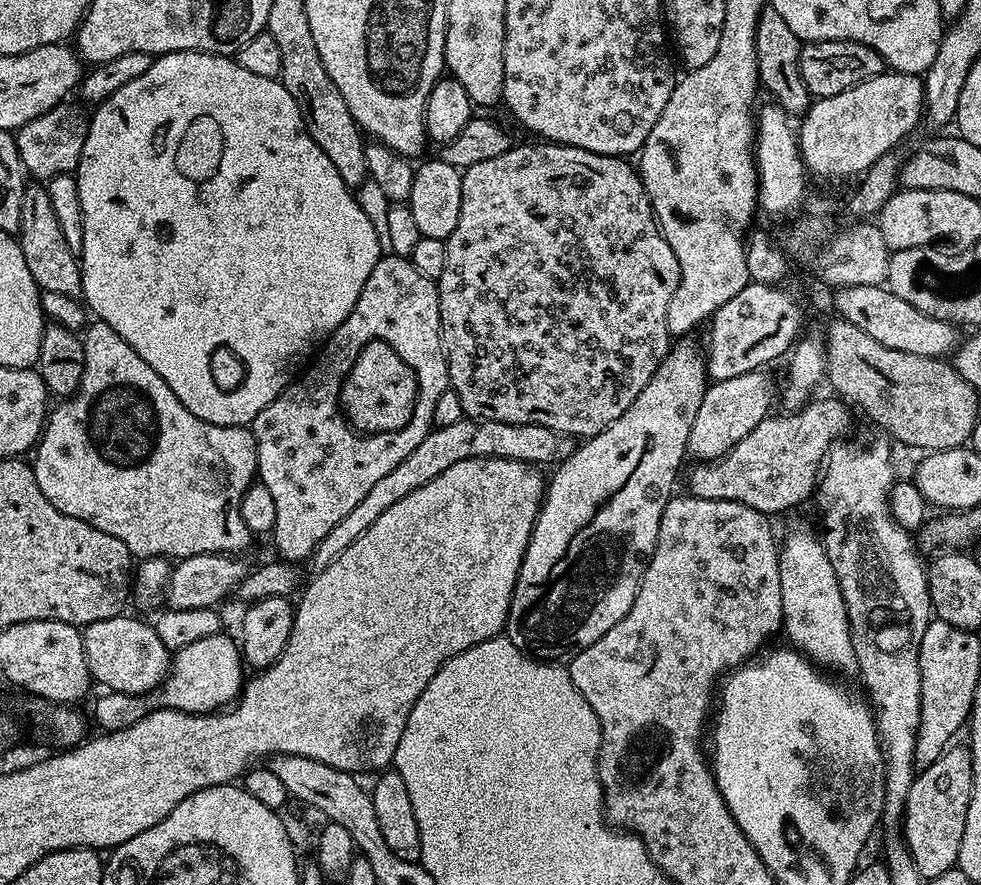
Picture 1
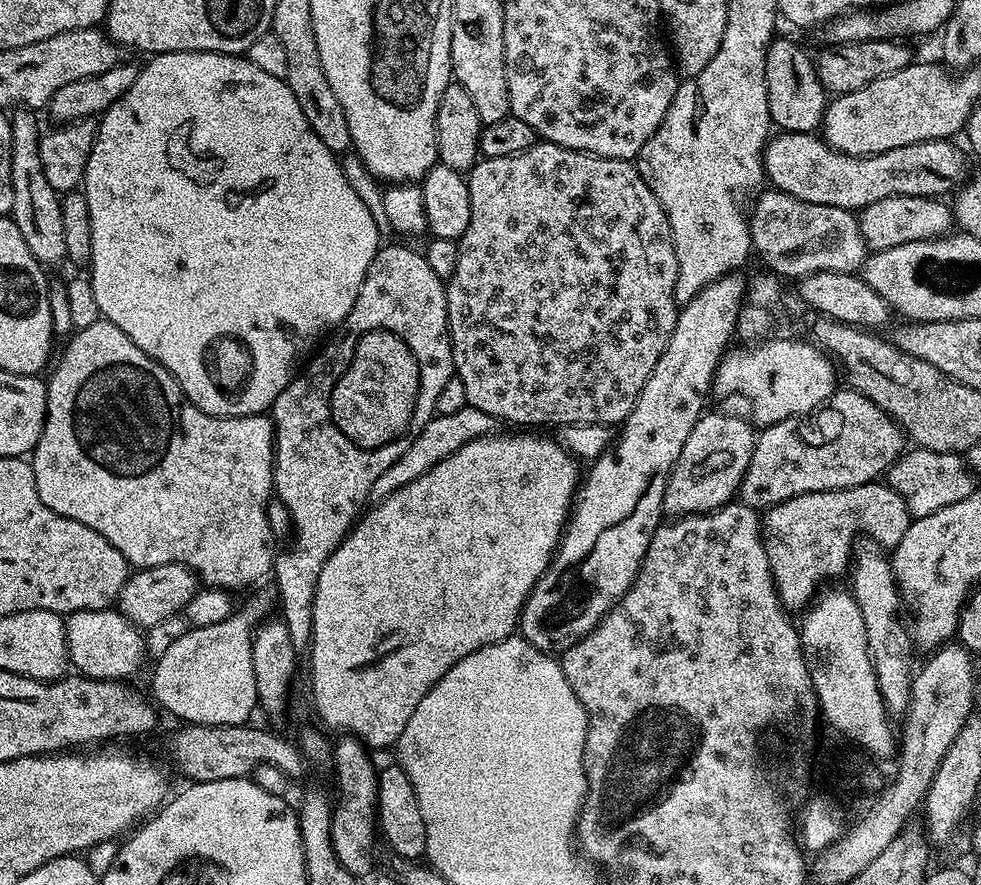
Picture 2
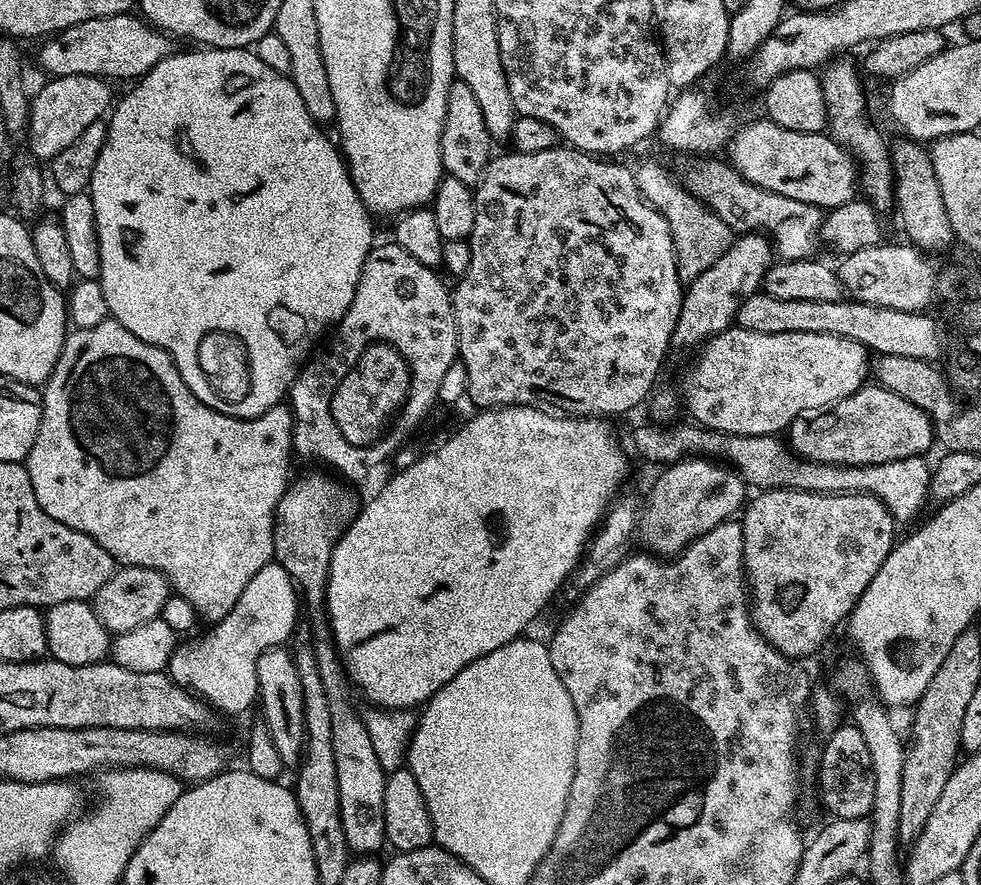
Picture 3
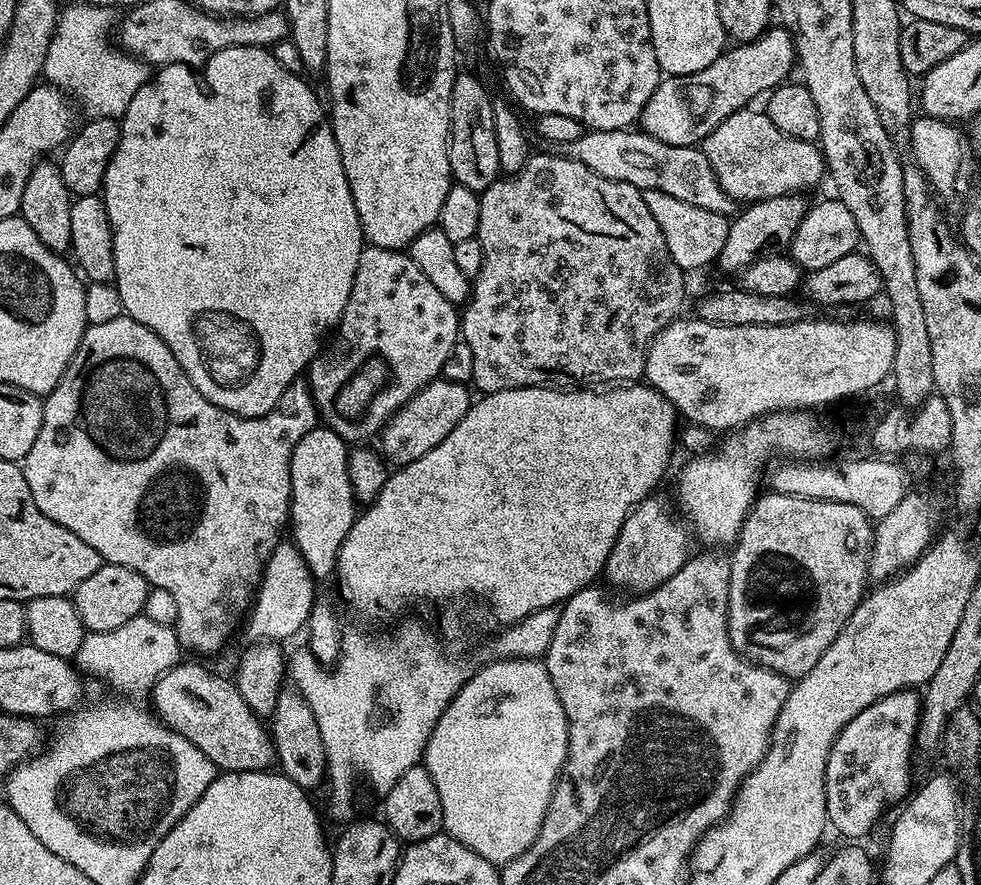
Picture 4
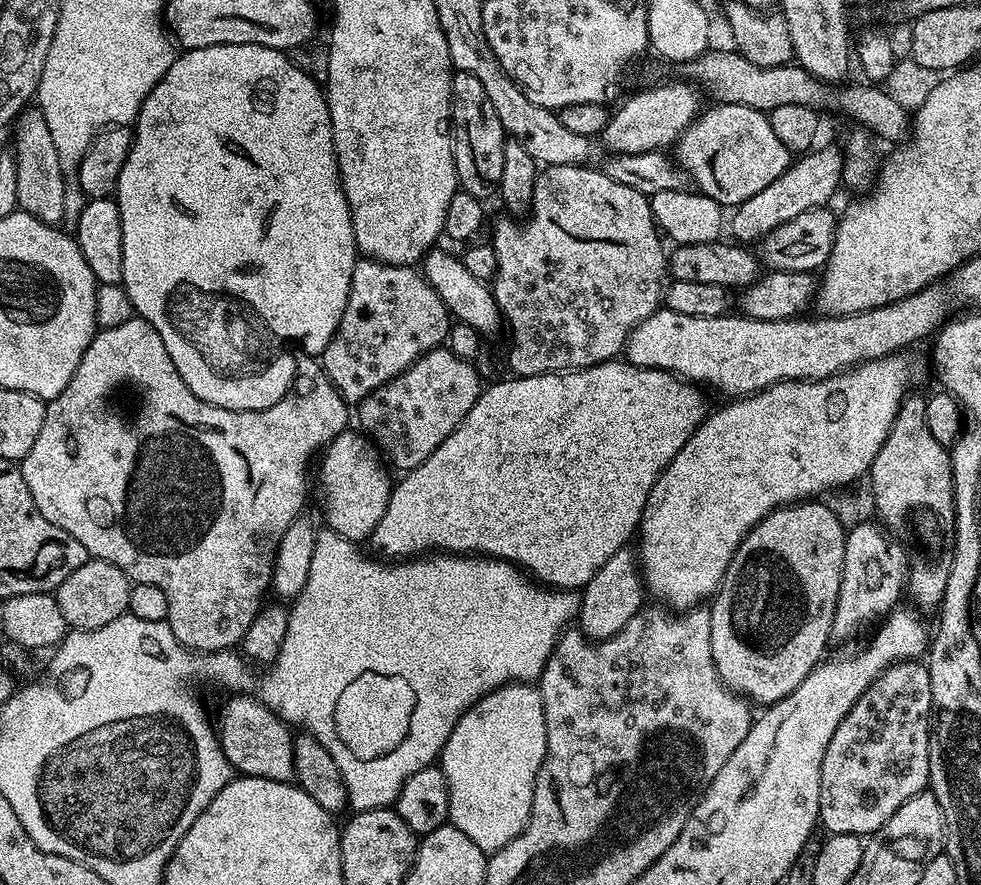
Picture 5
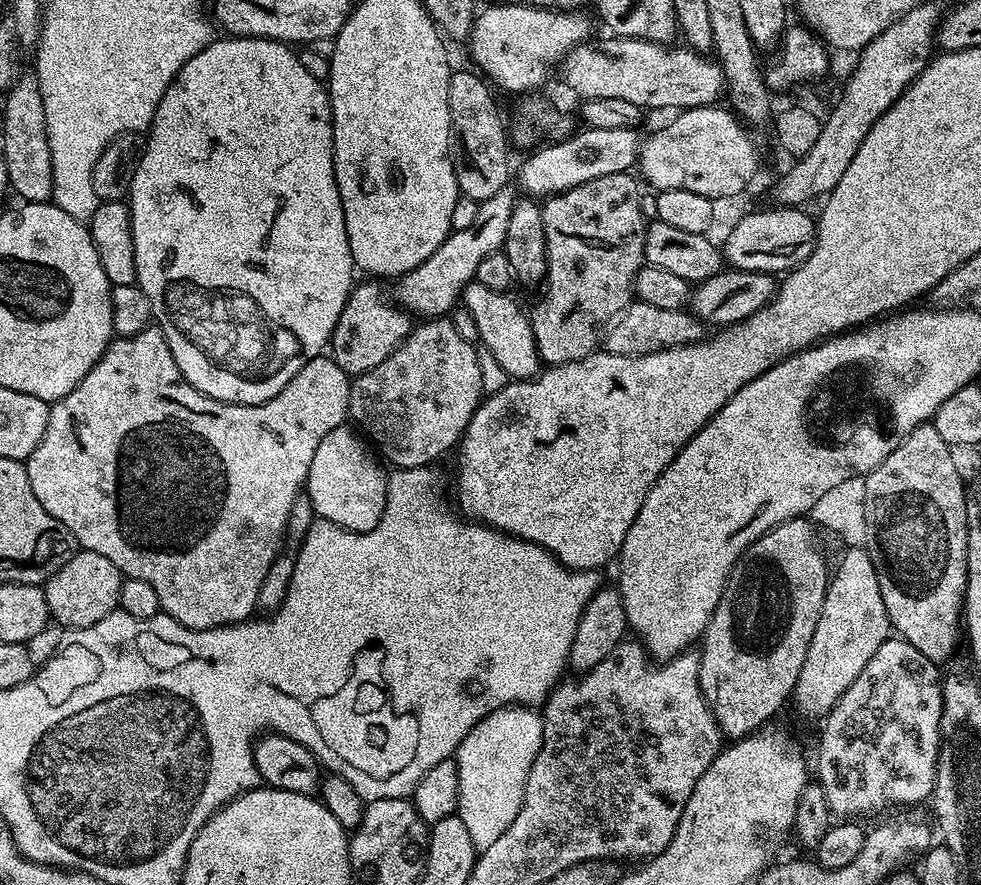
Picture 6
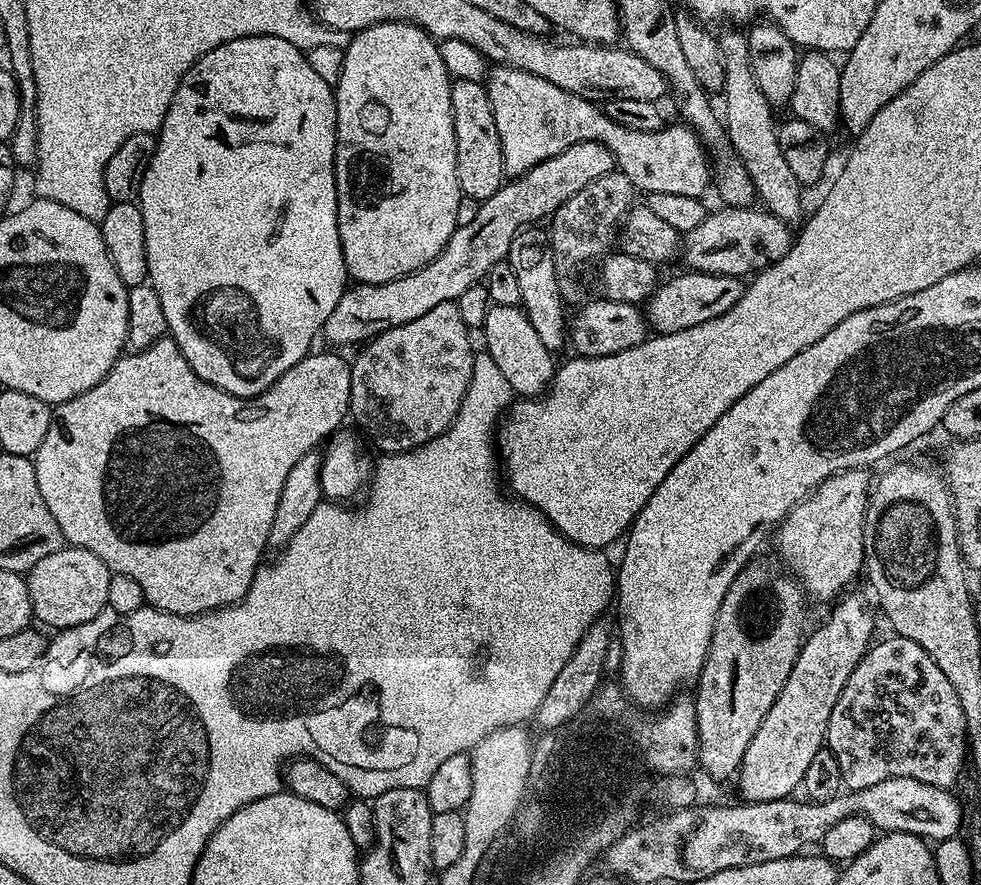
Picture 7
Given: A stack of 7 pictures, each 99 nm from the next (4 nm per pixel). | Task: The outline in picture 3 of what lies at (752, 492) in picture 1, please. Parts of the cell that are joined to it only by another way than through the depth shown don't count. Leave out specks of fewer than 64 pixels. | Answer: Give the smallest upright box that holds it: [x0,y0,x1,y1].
[786,382,934,466]

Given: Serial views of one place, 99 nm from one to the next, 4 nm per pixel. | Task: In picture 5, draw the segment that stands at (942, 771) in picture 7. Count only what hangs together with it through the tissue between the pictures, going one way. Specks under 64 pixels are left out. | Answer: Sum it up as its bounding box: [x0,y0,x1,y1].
[820,660,932,838]

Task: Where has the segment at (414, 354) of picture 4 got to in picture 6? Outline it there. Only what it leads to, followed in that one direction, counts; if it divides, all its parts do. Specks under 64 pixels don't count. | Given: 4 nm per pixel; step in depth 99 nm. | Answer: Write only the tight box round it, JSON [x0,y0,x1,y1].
[330,278,414,378]

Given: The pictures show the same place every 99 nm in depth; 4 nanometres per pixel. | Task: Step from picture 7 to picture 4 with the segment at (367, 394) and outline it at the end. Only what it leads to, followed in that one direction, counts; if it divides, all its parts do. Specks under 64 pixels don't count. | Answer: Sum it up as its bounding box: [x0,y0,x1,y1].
[381,378,472,467]

